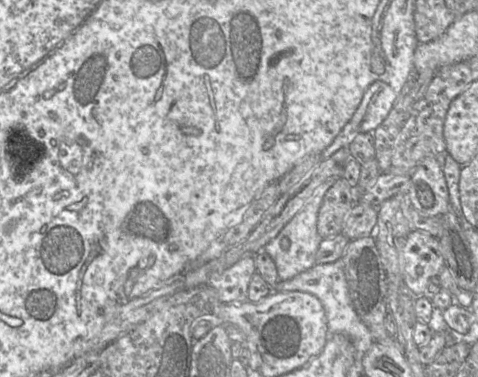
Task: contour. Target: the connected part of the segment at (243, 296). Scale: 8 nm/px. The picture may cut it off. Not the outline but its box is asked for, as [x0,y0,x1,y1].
[205,255,255,303]

